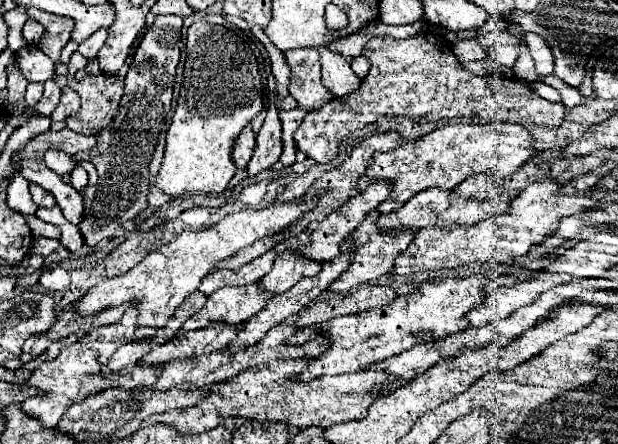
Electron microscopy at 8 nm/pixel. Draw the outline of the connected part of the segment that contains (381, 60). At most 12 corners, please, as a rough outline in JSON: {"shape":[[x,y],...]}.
{"shape":[[432,33],[378,37],[360,89],[308,111],[318,163],[386,115],[502,117],[556,127],[564,103],[476,77]]}

